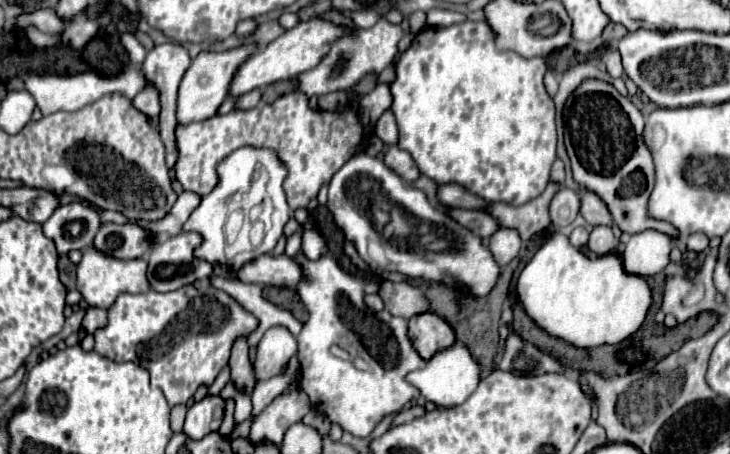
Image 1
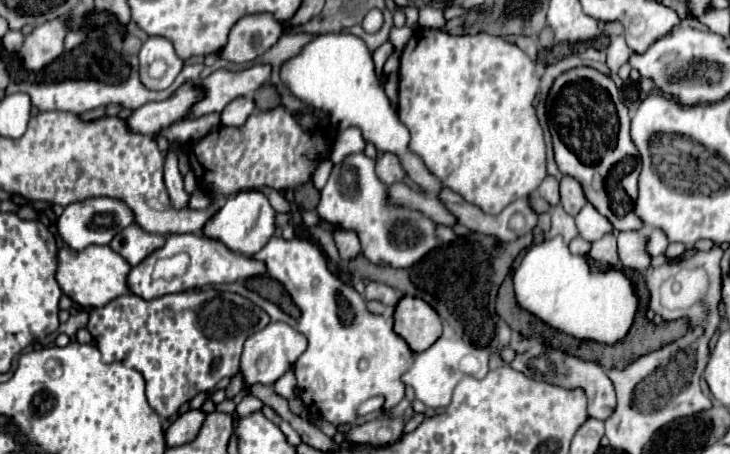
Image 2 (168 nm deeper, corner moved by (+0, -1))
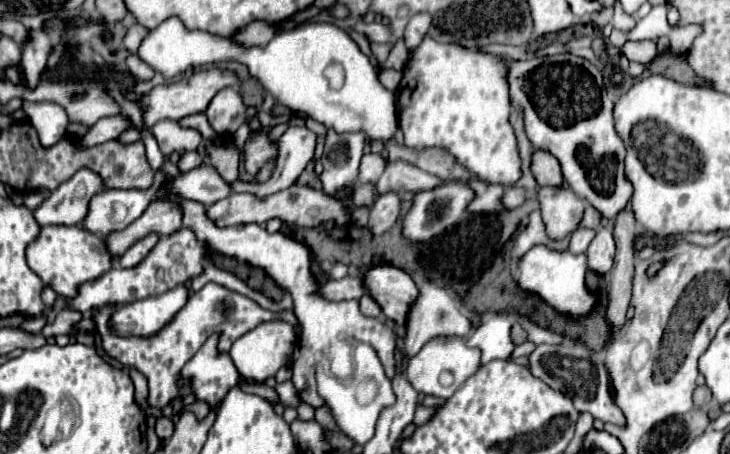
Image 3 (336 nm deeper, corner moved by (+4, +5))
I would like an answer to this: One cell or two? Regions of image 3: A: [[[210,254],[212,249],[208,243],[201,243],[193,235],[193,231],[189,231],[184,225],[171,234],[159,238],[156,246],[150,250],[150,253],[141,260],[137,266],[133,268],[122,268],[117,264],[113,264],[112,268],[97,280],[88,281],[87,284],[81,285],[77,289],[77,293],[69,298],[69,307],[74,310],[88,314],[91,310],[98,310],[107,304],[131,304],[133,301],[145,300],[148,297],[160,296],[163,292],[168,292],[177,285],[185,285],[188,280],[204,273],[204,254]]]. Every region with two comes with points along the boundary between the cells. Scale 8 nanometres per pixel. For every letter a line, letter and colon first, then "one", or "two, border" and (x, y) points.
A: one

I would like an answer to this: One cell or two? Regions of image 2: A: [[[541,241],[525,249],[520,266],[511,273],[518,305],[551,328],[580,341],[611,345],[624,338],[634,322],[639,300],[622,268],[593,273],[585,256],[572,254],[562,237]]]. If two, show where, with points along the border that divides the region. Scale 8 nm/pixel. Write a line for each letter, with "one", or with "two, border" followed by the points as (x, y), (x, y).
A: one

